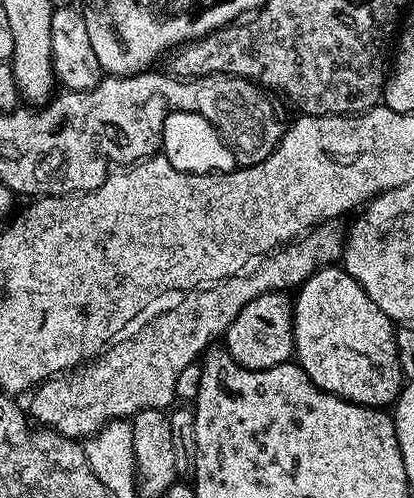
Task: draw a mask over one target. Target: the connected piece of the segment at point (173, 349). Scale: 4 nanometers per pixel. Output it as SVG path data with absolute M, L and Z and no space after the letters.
M339 222L317 224L310 232L276 248L275 251L267 252L264 256L254 256L249 262L245 262L245 266L241 266L241 270L237 270L237 274L220 280L218 284L191 288L188 292L166 292L153 298L153 302L149 302L149 306L145 306L145 310L141 310L137 318L128 322L122 334L102 356L86 366L74 369L70 374L44 380L38 385L30 397L30 419L36 425L49 428L65 438L83 442L100 432L110 420L133 418L141 410L150 408L170 409L177 400L175 391L181 370L196 363L218 341L215 340L218 336L220 339L227 333L233 318L237 318L237 314L241 314L241 310L245 310L245 306L249 306L253 298L261 298L261 294L270 292L298 289L299 285L304 284L315 273L316 268L335 266L342 261L348 233L341 225Z

